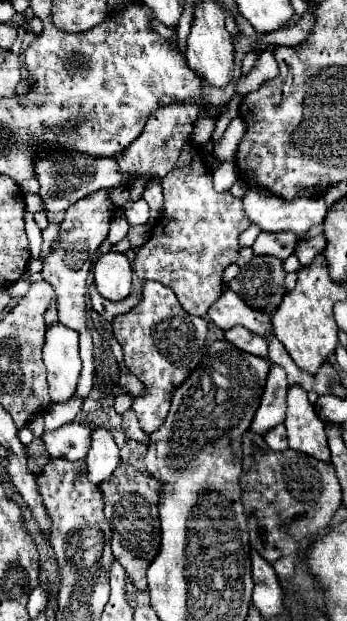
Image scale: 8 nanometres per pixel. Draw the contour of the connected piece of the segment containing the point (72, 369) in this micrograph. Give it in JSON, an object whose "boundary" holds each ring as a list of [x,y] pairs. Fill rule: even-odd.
{"boundary":[[[61,322],[47,326],[43,344],[43,362],[47,368],[49,394],[53,402],[65,402],[75,394],[81,358],[79,358],[79,336]]]}

